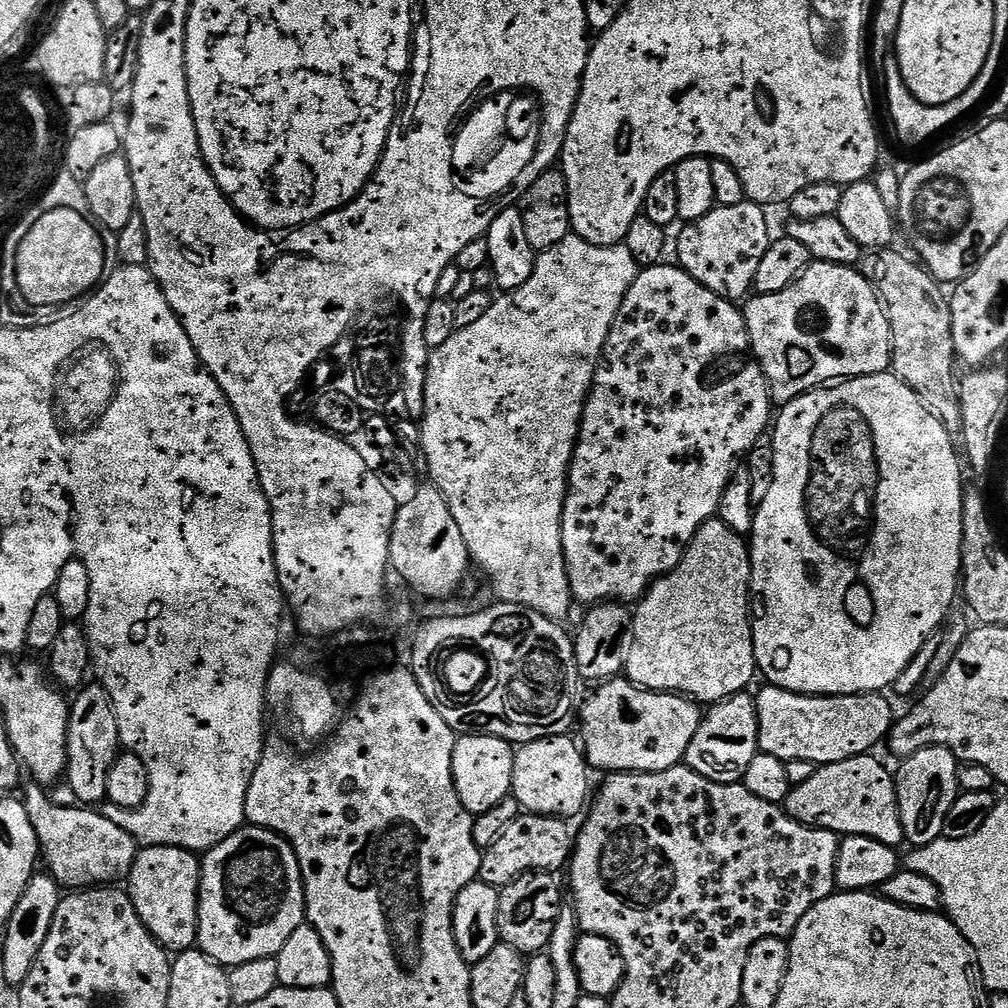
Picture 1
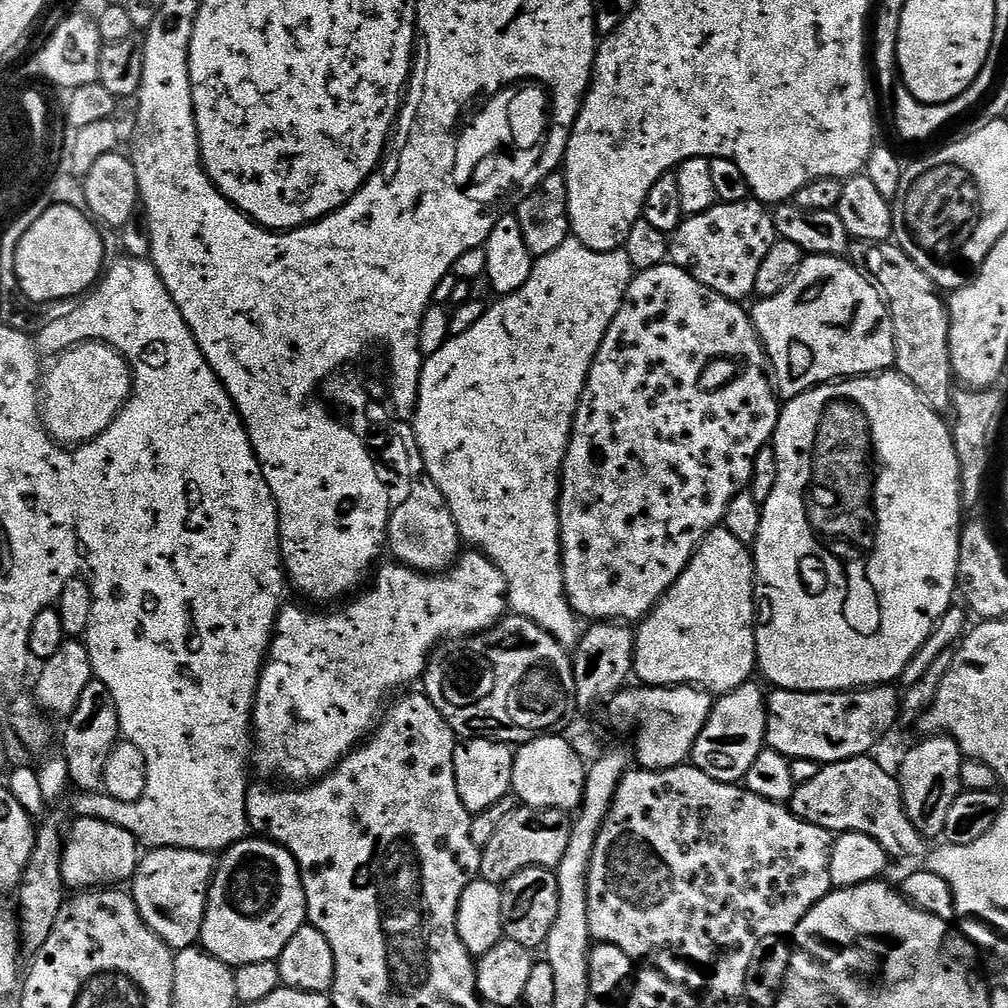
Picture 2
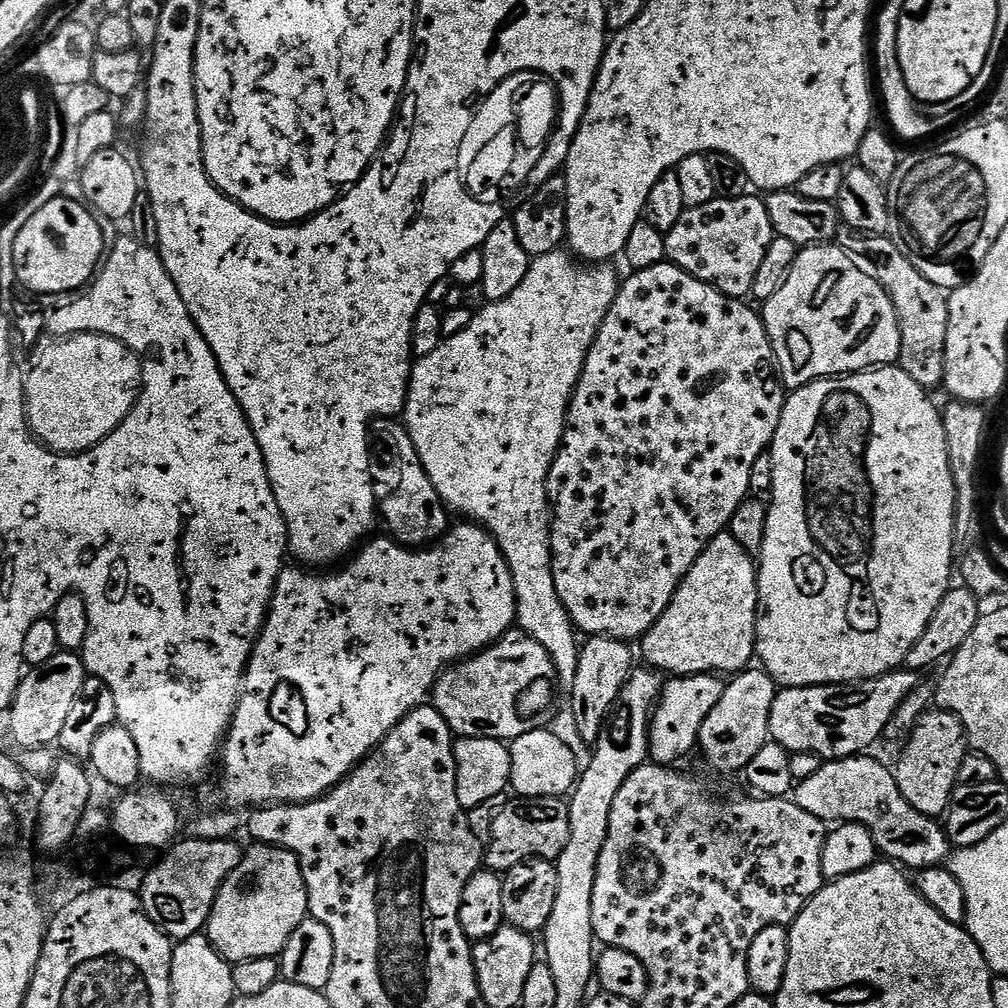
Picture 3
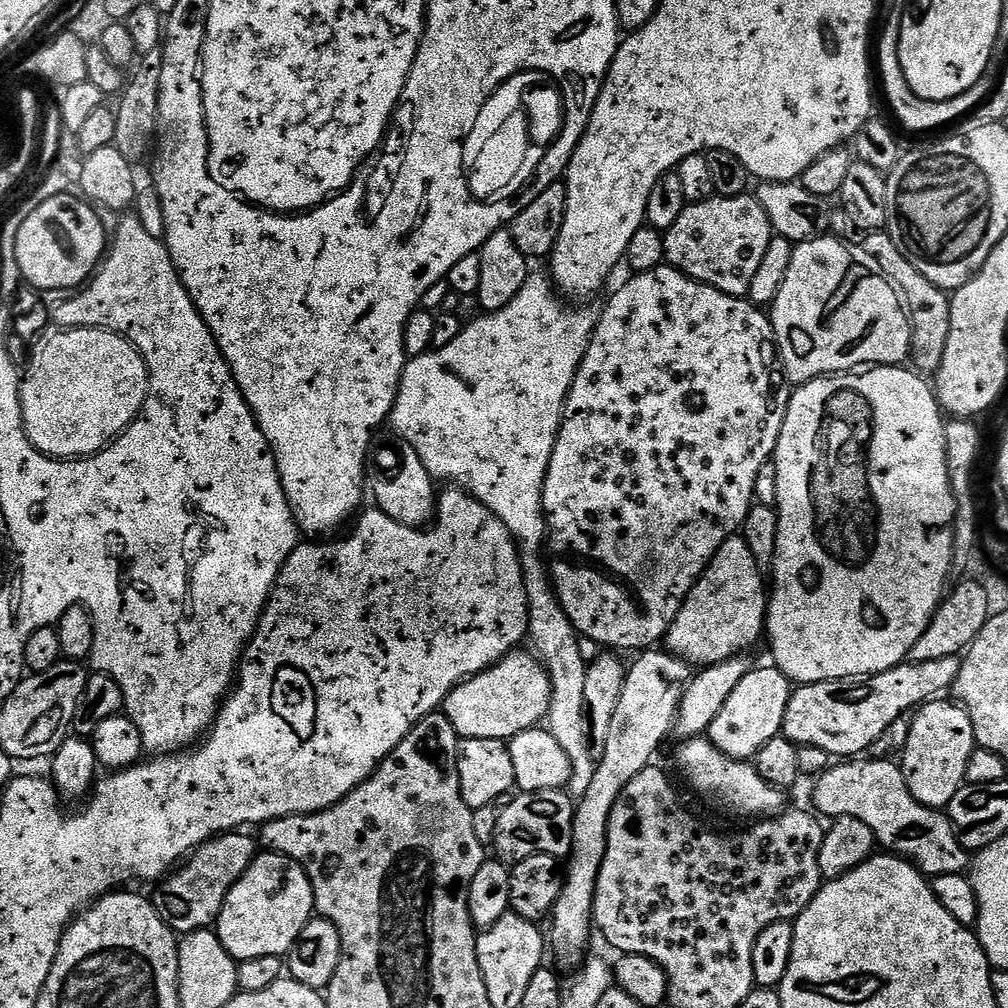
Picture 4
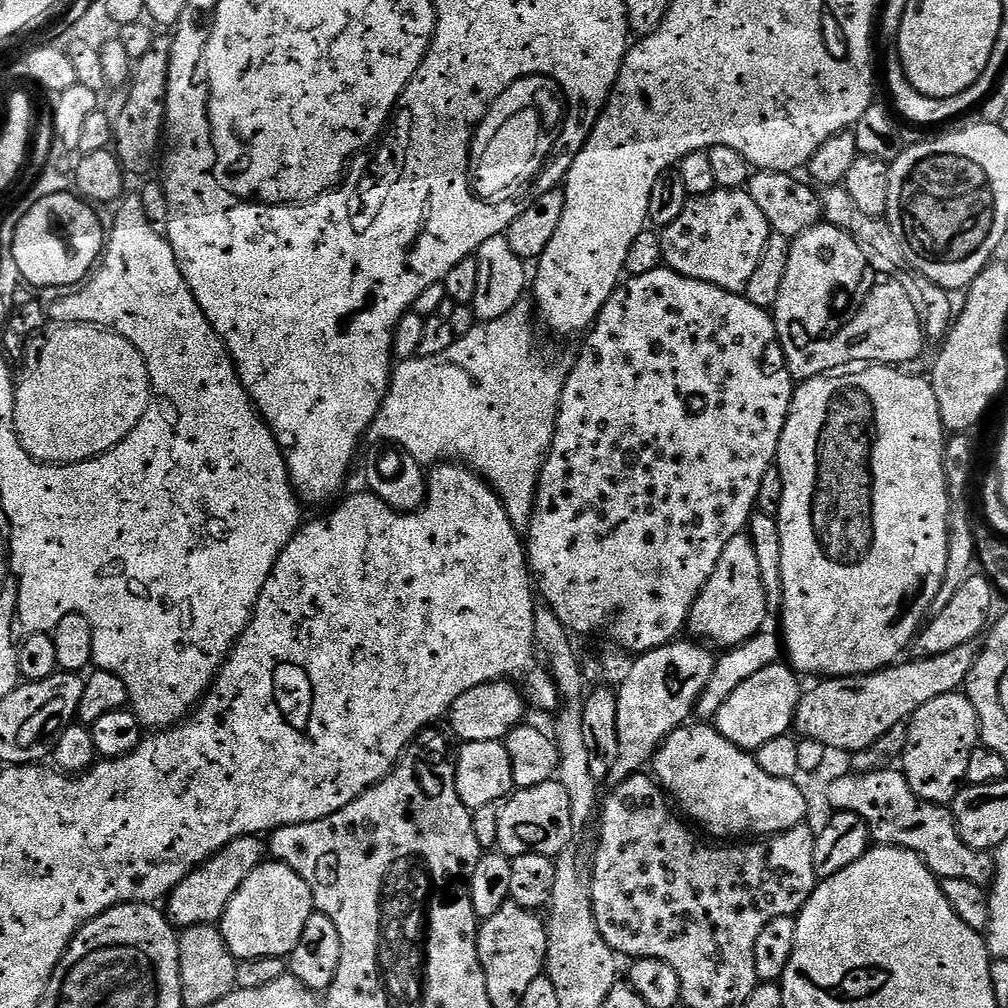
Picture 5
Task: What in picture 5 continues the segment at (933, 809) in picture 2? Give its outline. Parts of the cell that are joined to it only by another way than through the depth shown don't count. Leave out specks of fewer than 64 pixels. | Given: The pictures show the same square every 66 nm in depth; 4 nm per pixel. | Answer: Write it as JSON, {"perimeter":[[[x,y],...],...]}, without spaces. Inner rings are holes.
{"perimeter":[[[963,691],[930,698],[926,706],[912,713],[907,725],[908,741],[902,755],[902,771],[910,782],[910,790],[931,804],[951,805],[966,781],[970,754],[981,743],[978,714],[970,698]]]}

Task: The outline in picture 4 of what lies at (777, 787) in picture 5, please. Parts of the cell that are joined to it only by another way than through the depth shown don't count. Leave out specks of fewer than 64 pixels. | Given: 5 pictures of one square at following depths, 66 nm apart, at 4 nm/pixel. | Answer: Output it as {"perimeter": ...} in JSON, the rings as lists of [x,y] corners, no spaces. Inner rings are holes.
{"perimeter":[[[707,738],[686,740],[679,746],[681,748],[676,752],[676,764],[680,767],[685,782],[702,799],[709,800],[736,816],[752,816],[748,818],[767,818],[785,807],[785,793],[767,784],[751,763],[722,754],[722,750],[718,750],[718,746],[714,746]]]}

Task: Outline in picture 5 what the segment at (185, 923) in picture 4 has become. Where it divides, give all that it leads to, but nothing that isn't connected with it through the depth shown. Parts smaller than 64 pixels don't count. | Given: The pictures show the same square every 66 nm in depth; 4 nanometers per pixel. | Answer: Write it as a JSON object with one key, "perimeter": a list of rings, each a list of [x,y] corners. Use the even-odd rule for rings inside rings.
{"perimeter":[[[263,835],[243,836],[237,840],[231,840],[221,852],[213,854],[199,868],[193,868],[192,872],[186,878],[182,878],[182,882],[178,882],[178,886],[174,886],[171,892],[168,893],[166,897],[166,905],[168,904],[166,915],[168,919],[180,930],[193,928],[199,924],[216,924],[224,916],[226,906],[230,902],[230,898],[234,898],[238,886],[242,886],[242,882],[246,882],[246,878],[259,864],[265,863],[268,855],[268,845]]]}

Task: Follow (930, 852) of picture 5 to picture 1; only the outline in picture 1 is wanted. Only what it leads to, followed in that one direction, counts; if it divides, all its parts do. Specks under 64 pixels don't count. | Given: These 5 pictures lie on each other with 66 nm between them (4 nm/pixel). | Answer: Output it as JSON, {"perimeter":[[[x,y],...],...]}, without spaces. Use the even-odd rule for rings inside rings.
{"perimeter":[[[865,754],[817,767],[814,778],[806,778],[806,782],[795,785],[788,793],[782,805],[784,811],[806,826],[825,828],[841,838],[865,836],[899,849],[905,838],[898,810],[896,781],[893,773],[888,773],[874,757]]]}

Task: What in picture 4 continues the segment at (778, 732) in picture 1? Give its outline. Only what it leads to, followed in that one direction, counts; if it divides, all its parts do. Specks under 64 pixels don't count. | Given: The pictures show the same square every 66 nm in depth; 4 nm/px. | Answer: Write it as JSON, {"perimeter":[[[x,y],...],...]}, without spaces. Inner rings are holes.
{"perimeter":[[[951,656],[938,662],[905,662],[897,668],[886,670],[877,676],[865,676],[858,680],[831,680],[817,684],[802,684],[793,691],[786,706],[786,718],[782,734],[797,746],[818,746],[826,750],[832,758],[856,758],[867,753],[872,743],[877,742],[886,728],[895,719],[907,716],[917,706],[923,706],[930,700],[943,697],[944,692],[955,685],[960,669],[960,656]]]}

